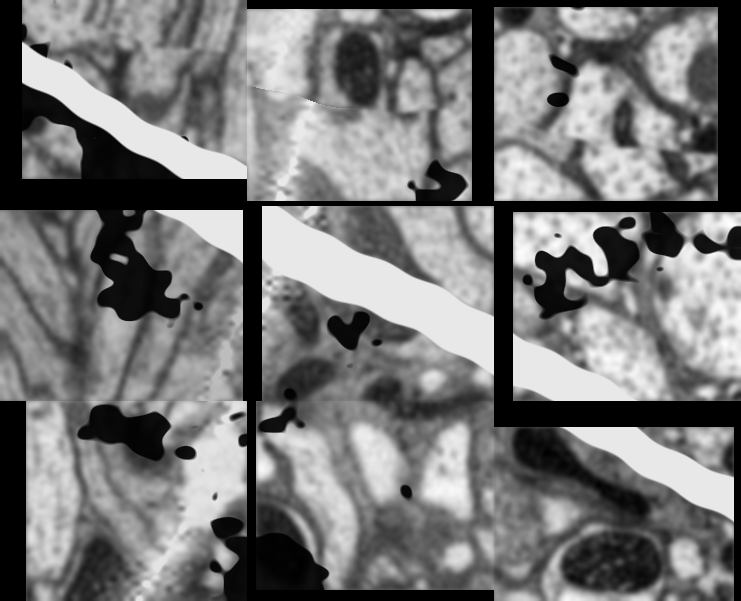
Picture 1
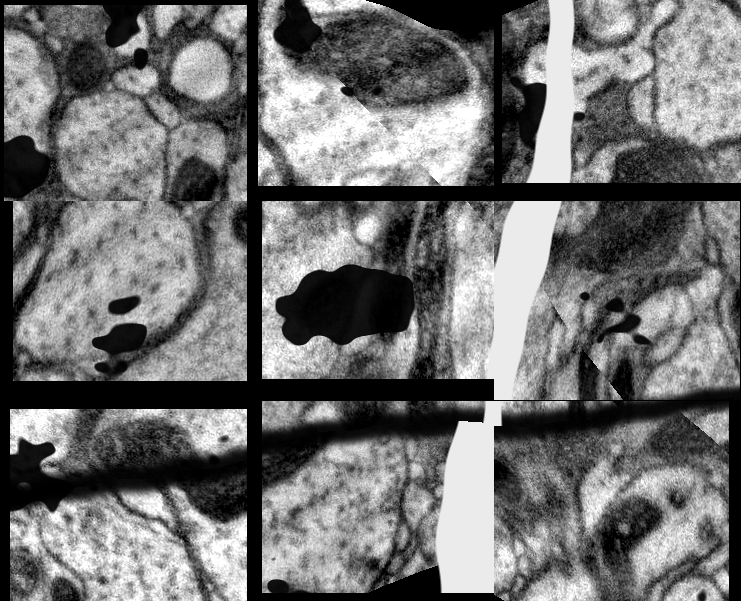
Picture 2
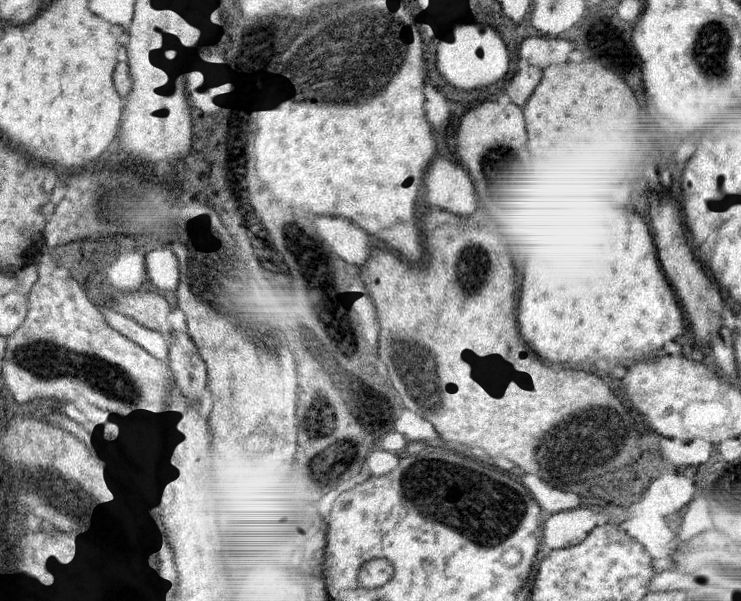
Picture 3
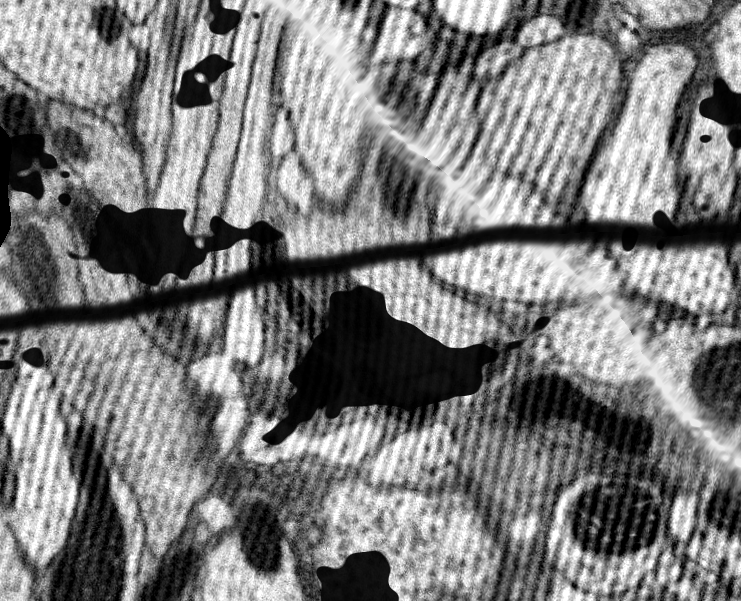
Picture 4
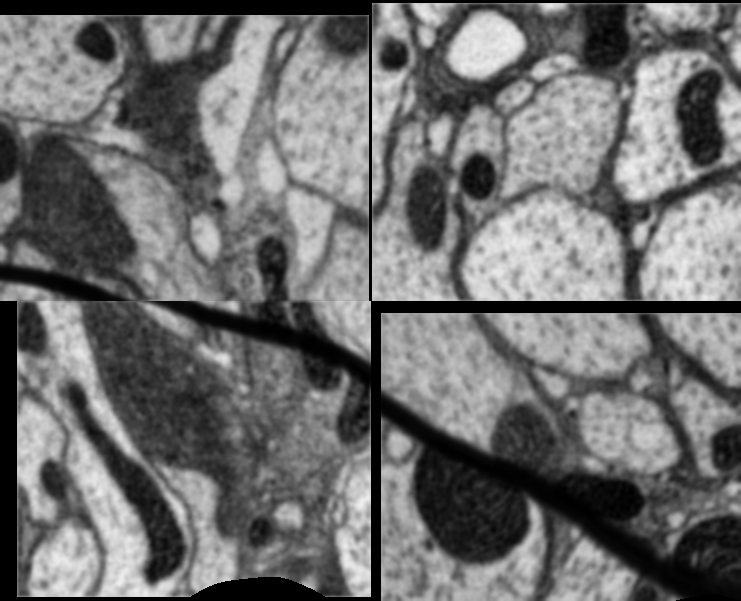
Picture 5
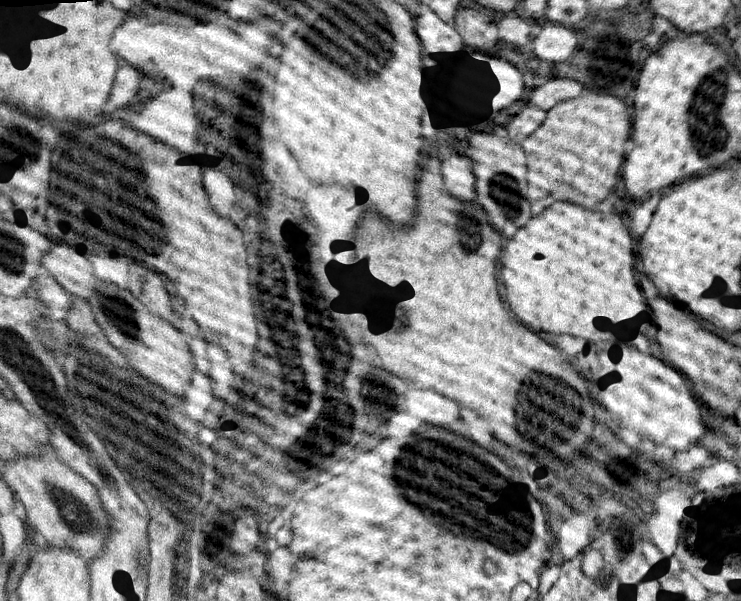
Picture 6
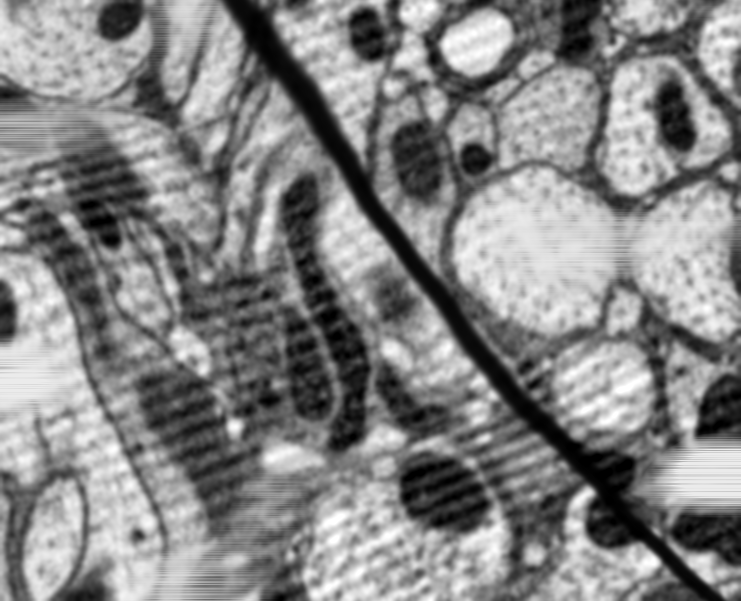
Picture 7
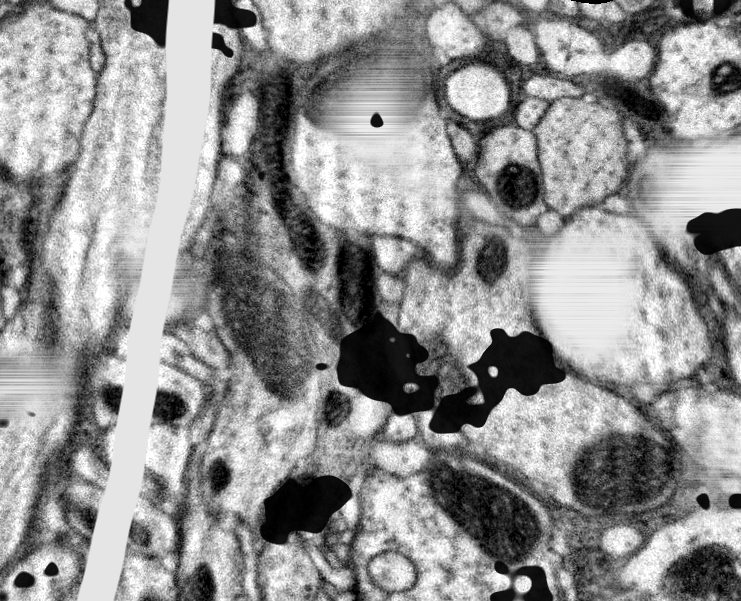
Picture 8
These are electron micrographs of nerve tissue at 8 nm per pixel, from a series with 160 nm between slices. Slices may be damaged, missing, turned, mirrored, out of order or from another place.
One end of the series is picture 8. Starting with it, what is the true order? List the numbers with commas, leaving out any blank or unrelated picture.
8, 3, 2, 6, 5, 7, 4, 1

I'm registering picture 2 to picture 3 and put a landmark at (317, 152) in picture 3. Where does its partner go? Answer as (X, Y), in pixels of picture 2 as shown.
(371, 134)

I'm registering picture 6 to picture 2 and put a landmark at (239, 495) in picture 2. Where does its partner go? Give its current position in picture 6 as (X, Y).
(494, 538)

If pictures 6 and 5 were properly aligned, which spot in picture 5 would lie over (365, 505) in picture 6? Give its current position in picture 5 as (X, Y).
(396, 513)

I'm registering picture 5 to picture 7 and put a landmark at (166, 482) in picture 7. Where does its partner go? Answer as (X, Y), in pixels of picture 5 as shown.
(184, 455)

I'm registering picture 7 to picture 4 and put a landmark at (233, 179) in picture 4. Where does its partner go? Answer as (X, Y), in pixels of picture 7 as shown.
(261, 112)

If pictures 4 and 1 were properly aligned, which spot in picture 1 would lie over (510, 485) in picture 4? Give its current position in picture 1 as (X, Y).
(519, 544)

